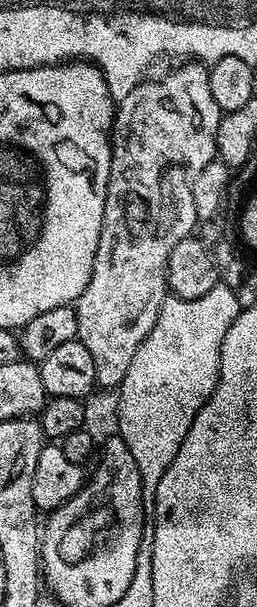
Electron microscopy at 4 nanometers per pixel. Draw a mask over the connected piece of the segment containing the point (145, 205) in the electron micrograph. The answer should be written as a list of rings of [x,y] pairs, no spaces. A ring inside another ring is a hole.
[[[195,60],[185,61],[177,66],[180,67],[173,74],[166,75],[165,78],[156,78],[153,82],[151,80],[139,82],[134,88],[134,92],[130,92],[125,98],[119,99],[114,110],[111,137],[112,159],[110,160],[110,176],[108,177],[102,232],[98,240],[98,252],[94,256],[94,268],[90,276],[90,284],[86,284],[86,288],[74,303],[78,316],[76,337],[82,344],[86,344],[90,357],[94,359],[94,376],[96,377],[96,385],[100,388],[103,388],[103,386],[119,387],[130,368],[130,360],[134,360],[134,352],[138,352],[138,344],[142,344],[142,340],[146,340],[150,328],[154,328],[154,320],[158,320],[158,312],[169,293],[168,257],[170,252],[174,252],[174,247],[182,240],[193,237],[195,230],[192,229],[198,226],[198,219],[194,212],[194,180],[198,180],[202,168],[206,168],[206,164],[210,164],[216,158],[216,133],[218,132],[222,111],[218,108],[218,104],[214,104],[214,96],[210,92],[208,66]]]

